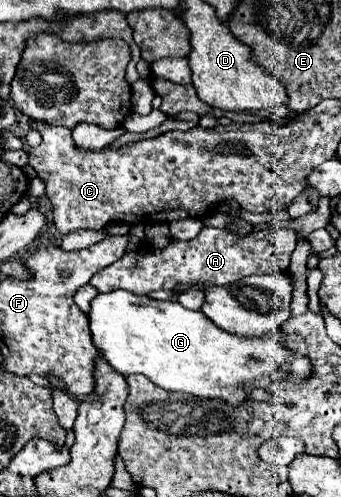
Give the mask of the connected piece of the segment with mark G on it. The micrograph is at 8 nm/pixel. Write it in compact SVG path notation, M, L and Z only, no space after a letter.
M113 290L107 294L99 294L91 300L89 310L89 328L93 346L97 352L105 358L105 362L119 374L131 376L131 374L143 374L147 376L155 386L173 390L173 392L185 392L191 396L201 398L221 398L229 404L237 404L247 400L245 388L265 388L275 380L285 380L289 374L295 378L309 378L309 358L301 358L297 354L289 354L289 350L281 348L277 344L279 334L267 334L261 338L241 338L235 334L227 334L225 330L213 326L201 312L187 310L179 302L159 302L151 300L147 296L137 296L127 290Z

